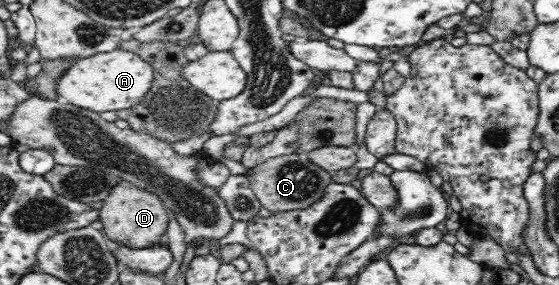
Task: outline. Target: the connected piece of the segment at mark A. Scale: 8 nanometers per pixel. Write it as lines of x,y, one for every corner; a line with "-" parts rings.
111,50
77,58
55,84
58,99
97,113
124,110
138,104
153,81
153,68
126,50

